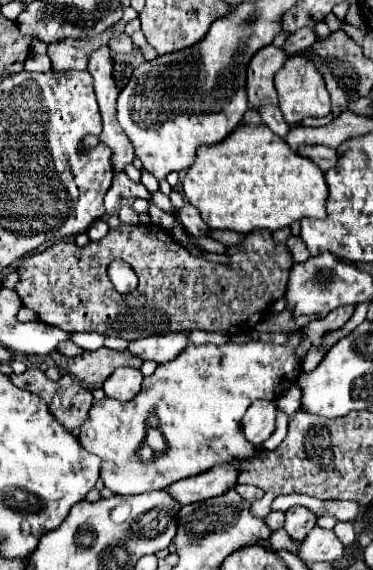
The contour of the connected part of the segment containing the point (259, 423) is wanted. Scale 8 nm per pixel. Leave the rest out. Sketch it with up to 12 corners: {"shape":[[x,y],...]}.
{"shape":[[254,401],[244,437],[260,447],[274,433],[276,403]]}

